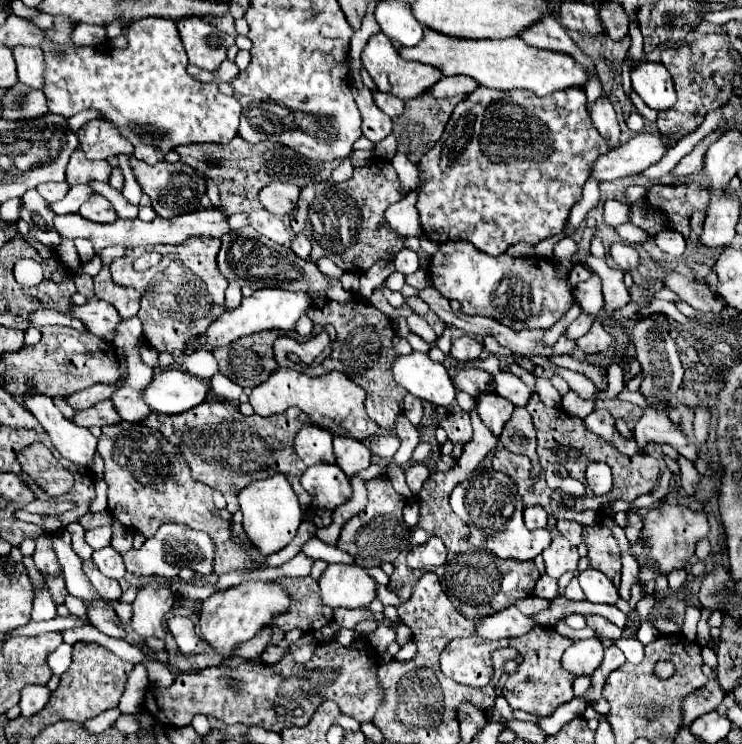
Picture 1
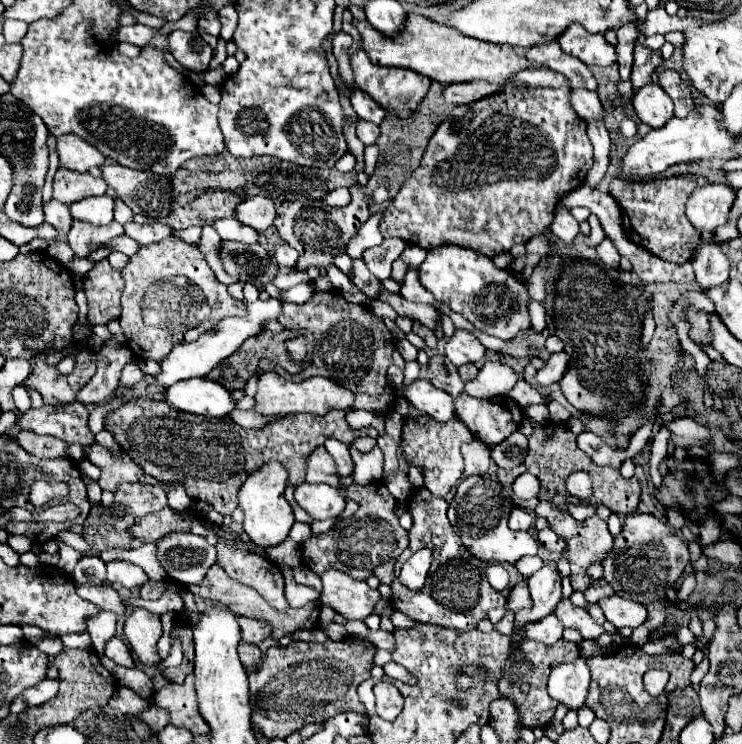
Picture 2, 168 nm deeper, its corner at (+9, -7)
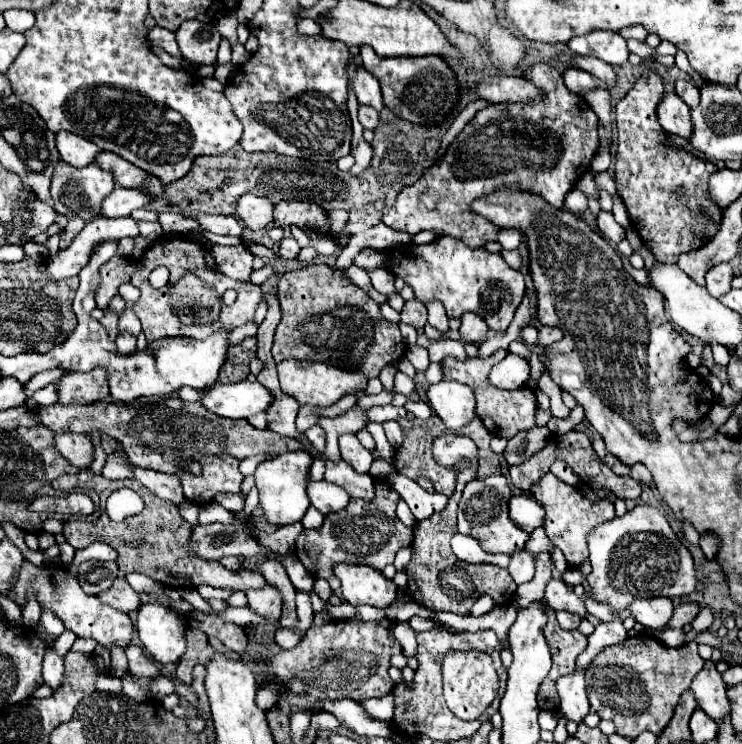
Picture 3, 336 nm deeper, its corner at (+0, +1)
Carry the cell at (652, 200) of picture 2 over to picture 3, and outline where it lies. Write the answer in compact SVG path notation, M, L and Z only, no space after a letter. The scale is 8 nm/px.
M645 70L627 96L615 106L617 156L615 182L625 202L633 228L657 262L677 262L679 254L701 248L715 236L721 214L703 214L707 180L717 166L685 148L675 148L657 122L657 104L663 98L663 82L653 70Z

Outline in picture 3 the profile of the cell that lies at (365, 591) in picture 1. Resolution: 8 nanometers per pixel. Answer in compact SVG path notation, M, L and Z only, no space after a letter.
M337 564L335 576L341 580L343 598L353 604L369 604L375 608L387 608L397 600L397 586L385 578L381 570L363 564Z

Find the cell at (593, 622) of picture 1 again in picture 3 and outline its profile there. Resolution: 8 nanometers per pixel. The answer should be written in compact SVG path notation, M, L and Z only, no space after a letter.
M557 578L549 580L545 588L545 602L553 610L571 610L571 612L577 612L581 618L585 616L583 600L563 580L557 580Z

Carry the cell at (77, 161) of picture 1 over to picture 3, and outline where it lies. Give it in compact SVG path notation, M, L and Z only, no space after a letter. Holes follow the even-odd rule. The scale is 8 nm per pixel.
M59 162L53 170L53 178L51 178L51 198L53 198L53 208L57 214L61 216L81 216L85 222L93 220L95 216L101 216L101 202L103 198L107 198L113 190L113 176L105 170L101 170L97 164L89 164L85 168L73 168L67 162ZM65 188L75 188L75 196L67 198Z

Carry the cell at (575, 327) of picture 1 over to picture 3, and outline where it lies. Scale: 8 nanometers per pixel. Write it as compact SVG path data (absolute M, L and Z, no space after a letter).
M541 326L541 328L539 328L539 340L537 340L537 344L549 346L549 344L561 340L561 338L563 338L563 332L561 332L559 328L553 328L553 326Z

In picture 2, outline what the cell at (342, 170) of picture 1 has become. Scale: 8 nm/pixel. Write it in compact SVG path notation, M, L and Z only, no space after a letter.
M336 188L336 190L328 192L326 202L328 202L330 206L346 206L346 204L350 202L350 192L348 192L348 188Z

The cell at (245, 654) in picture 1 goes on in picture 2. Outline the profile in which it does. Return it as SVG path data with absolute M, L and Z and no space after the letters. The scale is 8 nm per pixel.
M244 616L240 618L240 630L242 630L242 642L246 642L246 644L260 644L272 632L270 624L266 624L262 620L244 618Z

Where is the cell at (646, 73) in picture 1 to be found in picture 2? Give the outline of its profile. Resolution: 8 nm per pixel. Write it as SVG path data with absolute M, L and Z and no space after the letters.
M650 82L634 92L632 106L636 110L636 116L650 128L662 128L674 116L670 96L656 82Z

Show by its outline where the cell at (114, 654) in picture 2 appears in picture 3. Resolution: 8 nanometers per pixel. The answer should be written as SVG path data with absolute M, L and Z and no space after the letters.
M127 646L127 658L129 658L129 672L131 674L151 678L151 680L155 680L159 676L159 668L155 666L153 660L149 660L149 656L141 648Z

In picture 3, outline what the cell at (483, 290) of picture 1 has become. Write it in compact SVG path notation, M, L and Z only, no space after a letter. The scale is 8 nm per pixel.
M453 236L437 238L431 244L407 244L383 252L387 256L387 268L393 272L393 276L411 286L419 302L441 302L449 318L475 312L489 324L491 330L505 332L525 294L521 272L507 266L499 254L489 254L483 248L471 250Z

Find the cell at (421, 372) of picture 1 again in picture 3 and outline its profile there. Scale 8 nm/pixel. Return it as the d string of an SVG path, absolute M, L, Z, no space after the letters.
M445 380L437 382L429 388L427 398L429 398L433 412L451 430L459 430L467 426L473 418L477 418L475 394L465 384L445 382Z

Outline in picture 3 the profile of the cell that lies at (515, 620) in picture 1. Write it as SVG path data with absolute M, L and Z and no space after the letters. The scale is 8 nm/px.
M557 612L557 620L559 620L559 626L565 628L565 630L573 630L579 626L579 616L575 616L573 612Z

